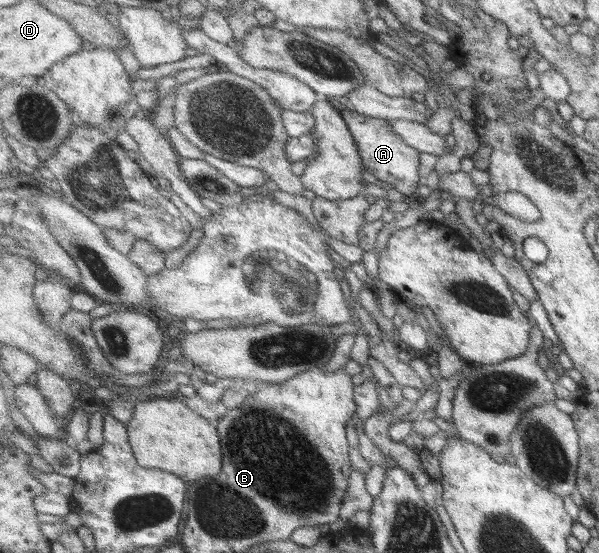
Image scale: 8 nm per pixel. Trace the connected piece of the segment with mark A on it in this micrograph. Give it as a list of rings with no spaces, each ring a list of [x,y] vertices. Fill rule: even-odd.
[[[350,108],[342,110],[342,114],[354,135],[367,171],[380,181],[392,184],[395,191],[400,193],[404,199],[416,198],[418,184],[420,184],[420,151],[412,148],[412,145],[409,145],[387,120],[364,116]]]

